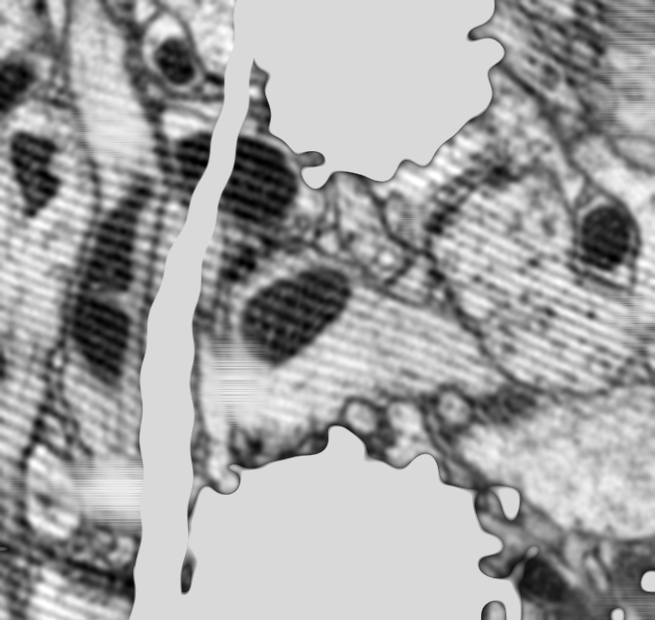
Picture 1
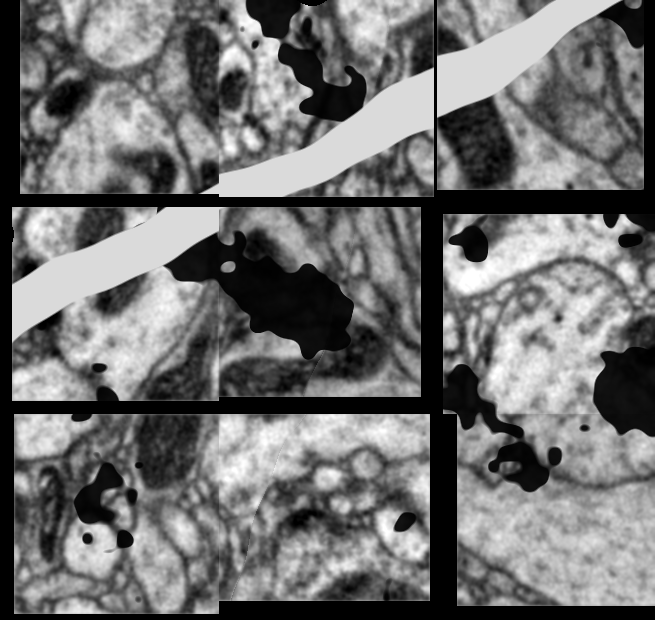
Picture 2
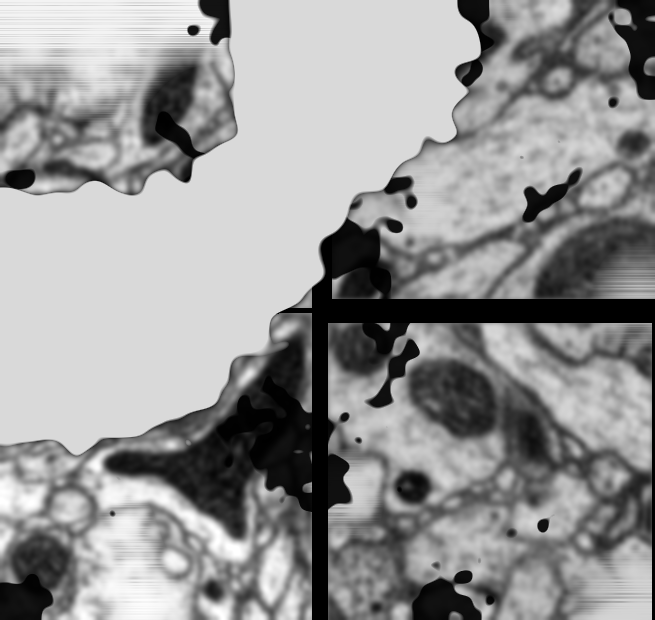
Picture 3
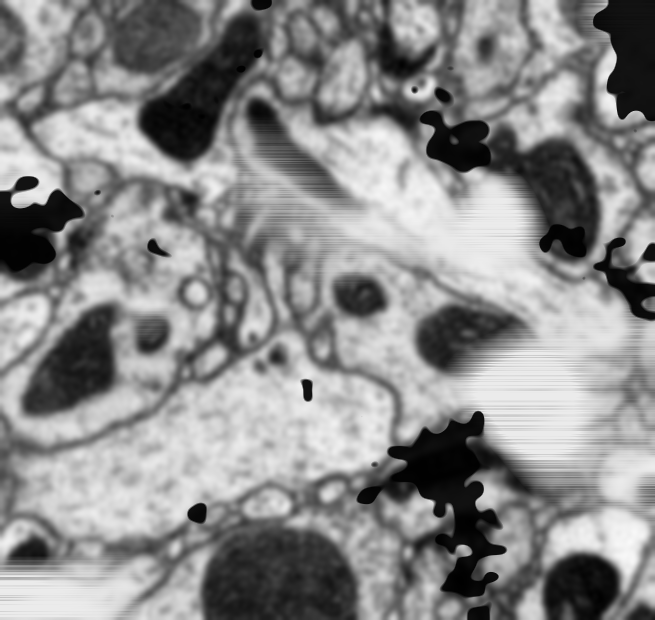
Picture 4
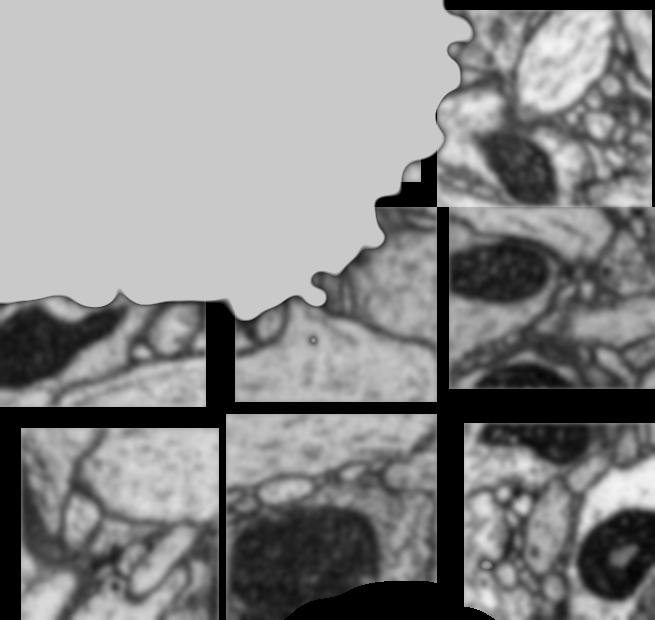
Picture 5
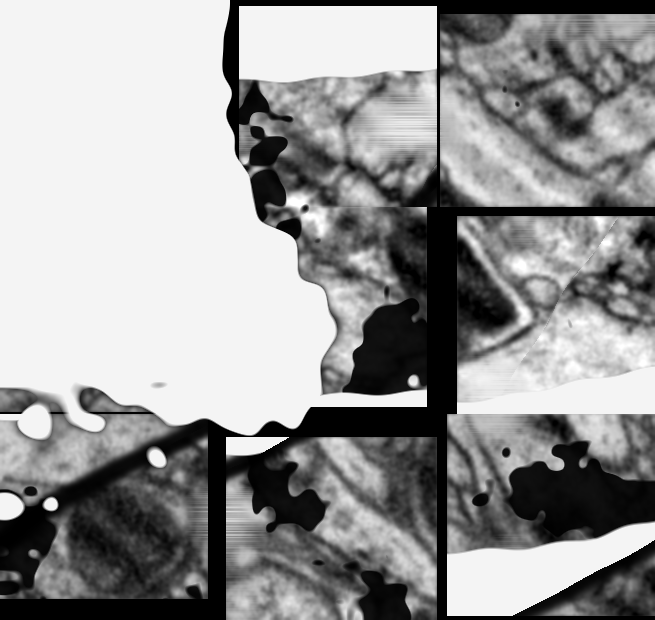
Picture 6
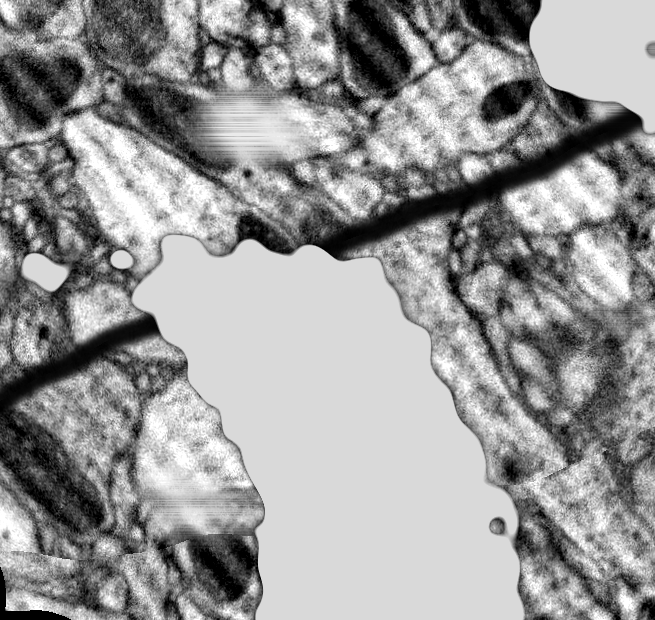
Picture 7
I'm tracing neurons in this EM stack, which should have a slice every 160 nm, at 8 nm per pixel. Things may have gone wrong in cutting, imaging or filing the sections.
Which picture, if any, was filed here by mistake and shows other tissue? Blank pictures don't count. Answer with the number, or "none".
none

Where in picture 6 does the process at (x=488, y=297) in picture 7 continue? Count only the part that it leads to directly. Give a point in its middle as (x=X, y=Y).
(x=454, y=466)

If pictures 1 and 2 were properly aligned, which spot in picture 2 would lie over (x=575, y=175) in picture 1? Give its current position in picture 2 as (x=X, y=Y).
(x=632, y=290)

